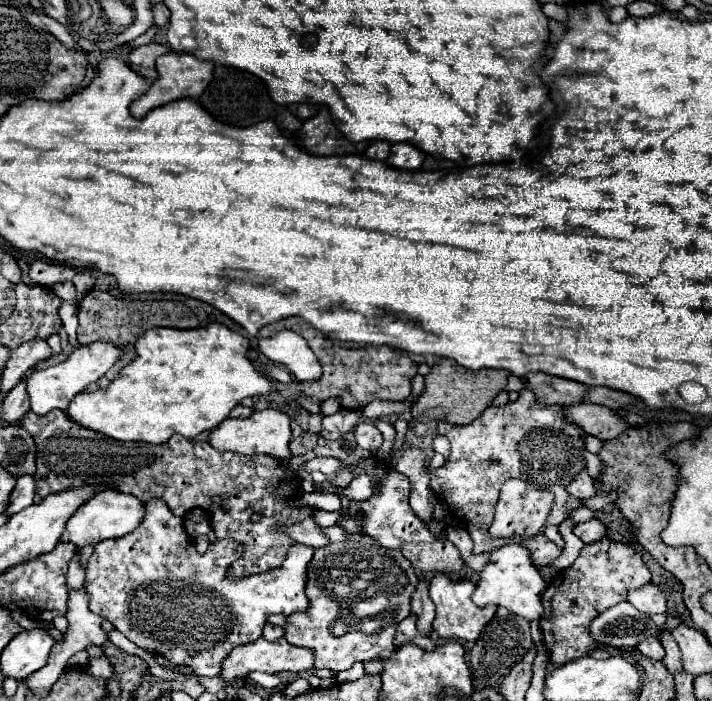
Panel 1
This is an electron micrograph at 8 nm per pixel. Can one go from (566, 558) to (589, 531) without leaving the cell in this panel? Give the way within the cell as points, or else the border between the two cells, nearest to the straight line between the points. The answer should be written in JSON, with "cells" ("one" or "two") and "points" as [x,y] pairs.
{"cells":"two","points":[[577,523],[573,529],[574,534],[585,545]]}

